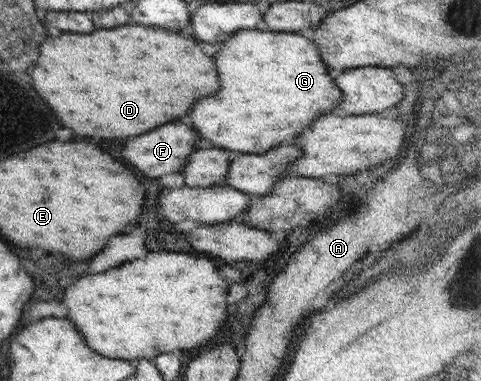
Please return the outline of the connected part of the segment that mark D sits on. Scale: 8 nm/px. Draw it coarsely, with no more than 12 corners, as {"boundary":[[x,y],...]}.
{"boundary":[[140,25],[38,47],[62,127],[142,135],[220,89],[194,39]]}

